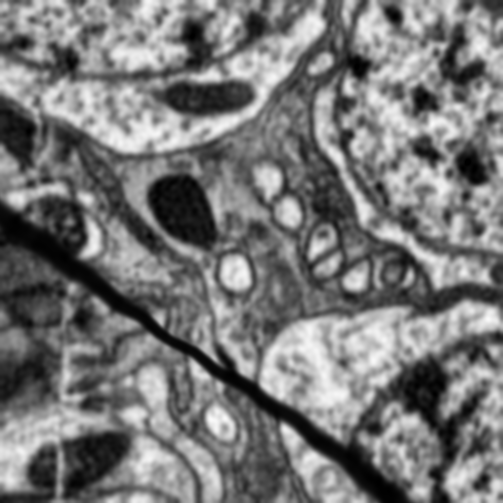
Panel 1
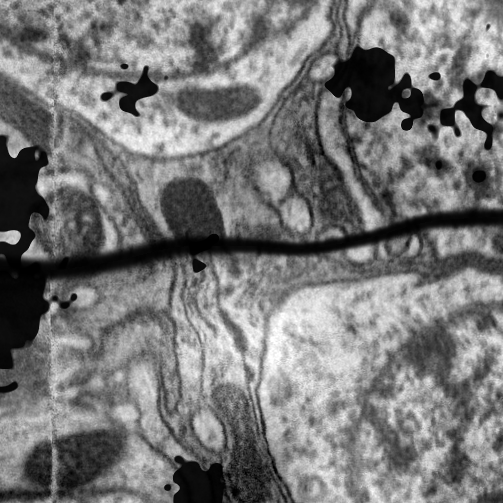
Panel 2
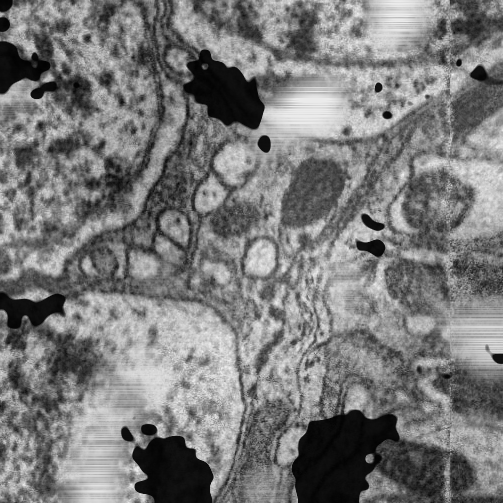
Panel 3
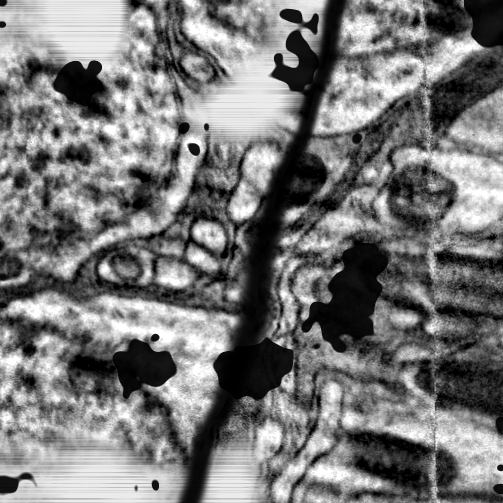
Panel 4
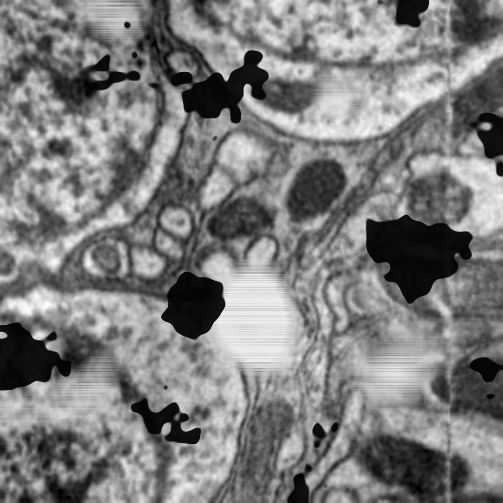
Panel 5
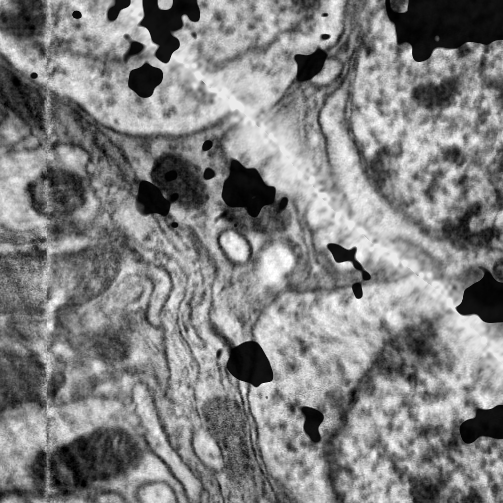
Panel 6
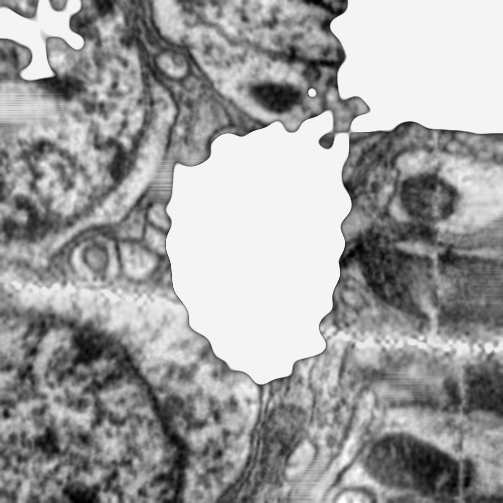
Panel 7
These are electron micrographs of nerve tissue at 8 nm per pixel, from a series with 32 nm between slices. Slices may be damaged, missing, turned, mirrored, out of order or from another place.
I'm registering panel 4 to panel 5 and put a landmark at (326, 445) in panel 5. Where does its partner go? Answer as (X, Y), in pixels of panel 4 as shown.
(305, 438)

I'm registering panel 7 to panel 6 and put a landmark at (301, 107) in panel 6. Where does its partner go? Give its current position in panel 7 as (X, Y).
(194, 99)

